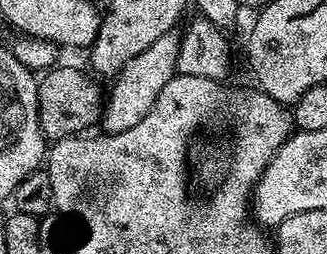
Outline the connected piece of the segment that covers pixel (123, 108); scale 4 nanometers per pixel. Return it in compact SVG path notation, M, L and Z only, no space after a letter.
M175 31L167 32L158 38L158 42L153 42L148 49L142 50L138 58L130 58L130 62L122 66L122 70L111 81L112 93L109 91L103 101L102 125L104 124L105 133L130 130L130 126L138 126L138 122L150 114L150 106L154 106L158 94L162 94L162 86L166 86L166 82L177 75L179 49L180 36Z

